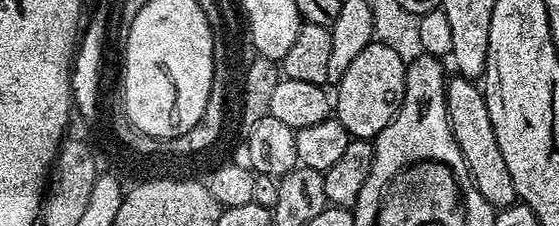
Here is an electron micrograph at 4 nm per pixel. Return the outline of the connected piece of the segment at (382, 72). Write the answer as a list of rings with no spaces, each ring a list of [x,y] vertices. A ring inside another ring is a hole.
[[[373,40],[352,64],[348,71],[336,82],[336,120],[343,125],[351,138],[373,139],[398,113],[406,90],[407,62],[402,61],[400,55],[384,43]]]

